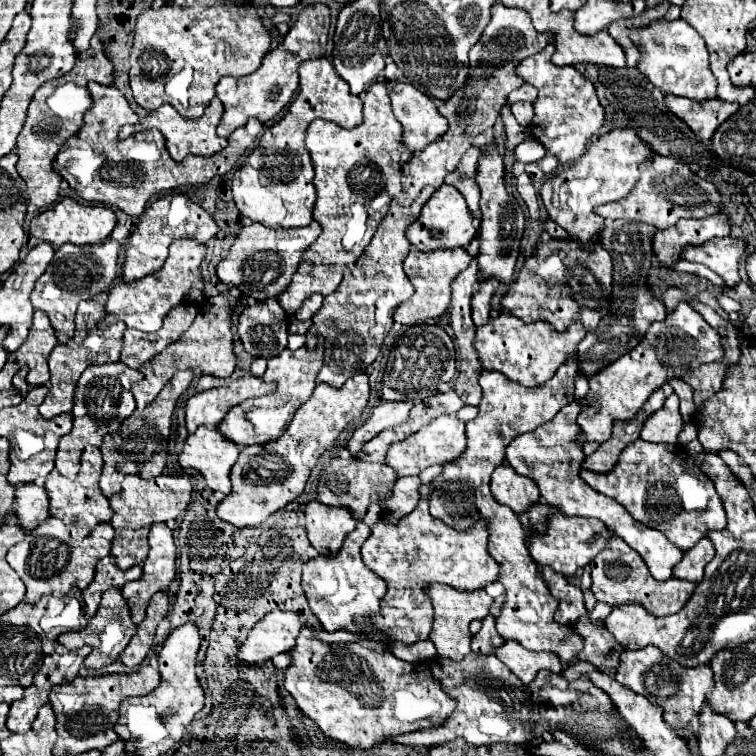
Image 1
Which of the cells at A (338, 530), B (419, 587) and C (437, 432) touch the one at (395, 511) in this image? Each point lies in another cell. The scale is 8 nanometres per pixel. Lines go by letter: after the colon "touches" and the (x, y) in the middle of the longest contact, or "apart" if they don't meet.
A: apart
B: touches (407, 513)
C: touches (409, 475)

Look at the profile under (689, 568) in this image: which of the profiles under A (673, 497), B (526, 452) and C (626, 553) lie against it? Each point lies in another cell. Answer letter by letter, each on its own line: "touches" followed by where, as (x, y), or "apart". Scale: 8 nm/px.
A: touches (695, 543)
B: touches (676, 564)
C: touches (684, 579)

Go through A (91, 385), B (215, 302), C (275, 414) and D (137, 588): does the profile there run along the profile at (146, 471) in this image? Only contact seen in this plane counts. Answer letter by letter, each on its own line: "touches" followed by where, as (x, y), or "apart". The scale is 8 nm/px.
A: touches (117, 429)
B: touches (153, 399)
C: apart
D: apart

